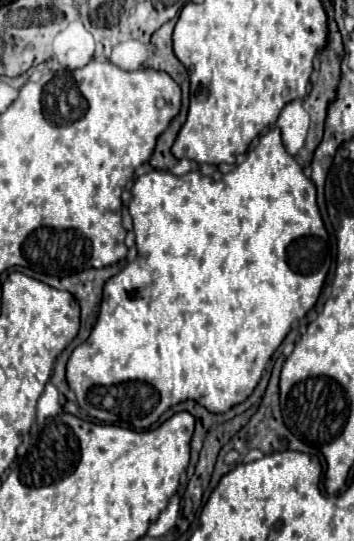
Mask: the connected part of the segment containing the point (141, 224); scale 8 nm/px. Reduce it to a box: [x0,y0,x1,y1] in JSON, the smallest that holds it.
[67,127,329,429]

